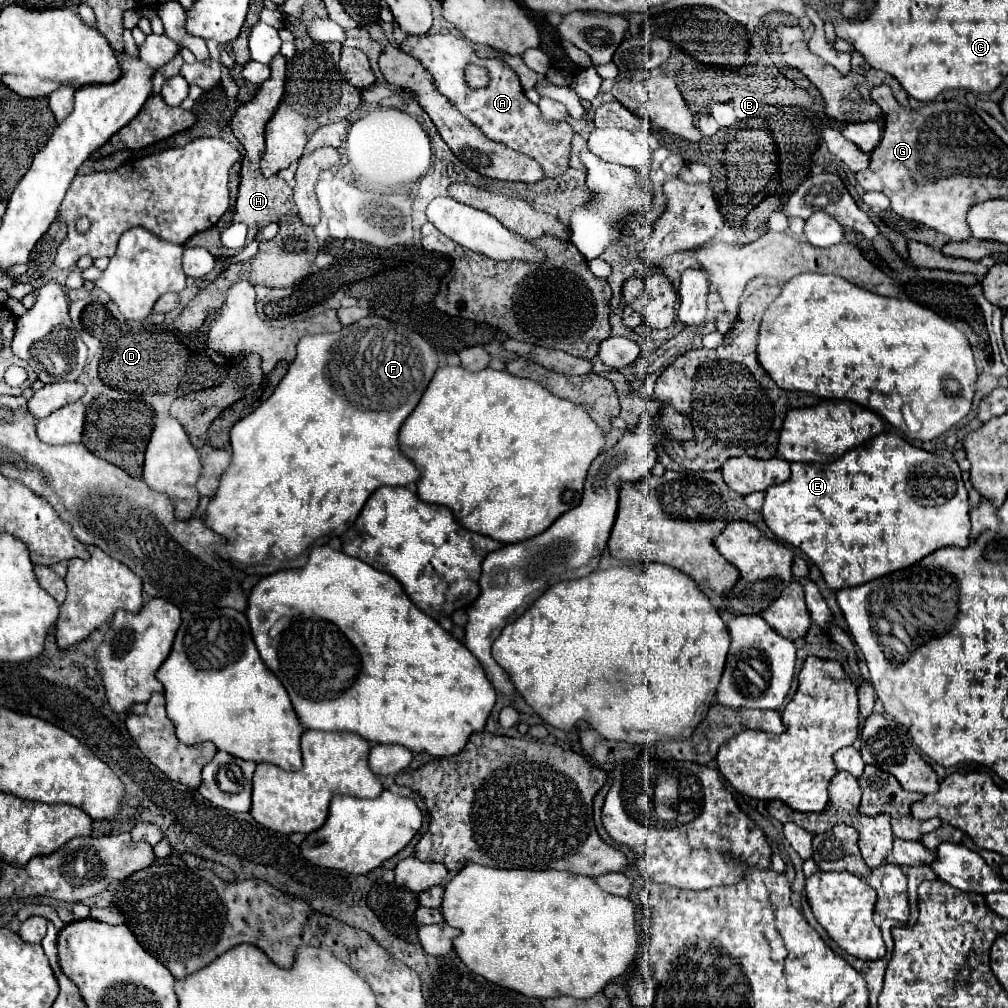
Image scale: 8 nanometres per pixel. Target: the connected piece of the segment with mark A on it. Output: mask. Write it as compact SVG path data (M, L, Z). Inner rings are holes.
M426 34L426 36L406 36L400 48L418 58L428 72L432 72L436 80L436 88L440 94L444 94L466 118L472 118L472 122L490 138L496 142L506 144L508 148L522 152L526 156L532 156L538 160L538 164L544 170L546 178L556 178L568 170L570 162L570 142L574 136L574 130L568 122L560 124L546 124L540 116L540 110L536 104L532 104L520 86L520 80L516 72L504 64L500 58L478 58L472 50L470 42L462 36L454 34ZM472 62L478 62L478 66L484 66L490 72L490 84L482 90L472 90L466 86L464 80L464 68Z

